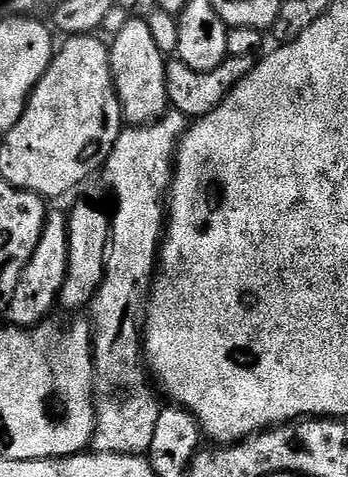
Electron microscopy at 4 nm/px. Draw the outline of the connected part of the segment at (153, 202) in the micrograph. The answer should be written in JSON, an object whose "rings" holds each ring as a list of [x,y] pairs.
{"rings":[[[168,109],[156,122],[124,128],[101,171],[115,197],[115,210],[111,214],[107,271],[89,307],[97,375],[93,446],[100,454],[143,456],[153,444],[161,394],[145,365],[145,315],[169,217],[175,155],[188,125],[188,118],[180,110]]]}

